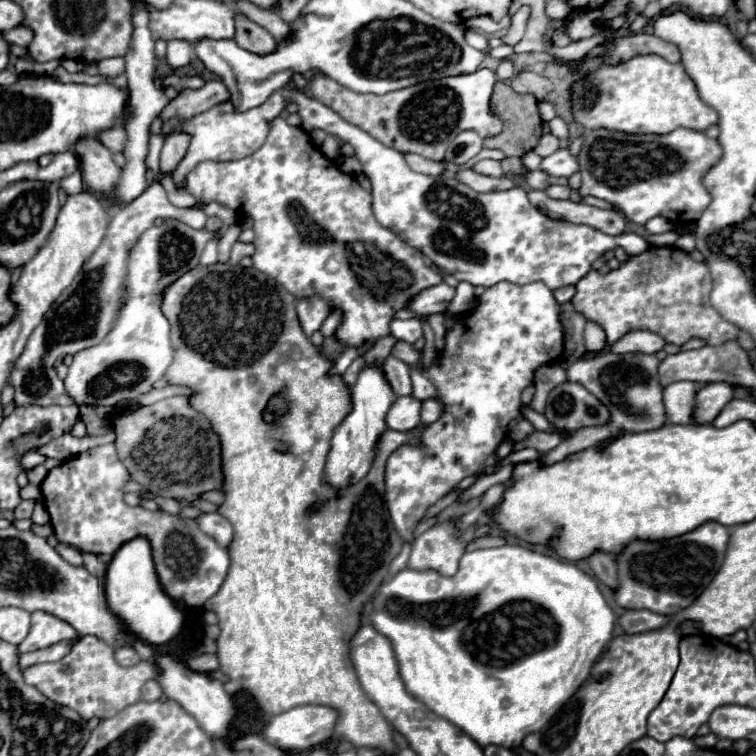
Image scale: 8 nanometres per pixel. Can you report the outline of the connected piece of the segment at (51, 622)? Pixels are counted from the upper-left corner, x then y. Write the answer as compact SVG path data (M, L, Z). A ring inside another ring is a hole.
M32 613L32 627L28 637L18 645L20 653L36 651L50 647L58 641L72 641L72 637L78 637L76 629L68 625L66 621L60 621L58 617L52 617L50 613Z

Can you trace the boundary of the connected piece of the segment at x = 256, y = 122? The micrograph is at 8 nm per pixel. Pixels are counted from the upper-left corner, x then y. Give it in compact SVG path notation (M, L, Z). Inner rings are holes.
M276 91L268 97L268 101L264 101L258 107L252 107L248 111L236 111L232 101L224 101L224 103L214 105L212 109L198 113L192 119L184 121L180 125L180 131L190 135L190 145L188 145L182 161L170 173L174 185L178 189L182 189L186 175L202 161L208 161L208 159L210 161L234 161L234 159L244 159L244 157L252 155L254 151L258 151L262 147L262 143L266 141L266 135L270 131L270 123L282 113L284 107L286 107L286 101L284 101L282 93Z

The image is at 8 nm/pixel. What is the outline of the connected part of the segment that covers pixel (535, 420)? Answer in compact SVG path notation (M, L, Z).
M522 407L522 415L534 425L534 429L536 431L544 431L544 433L560 433L562 429L558 429L558 427L554 427L544 415L540 415L540 413L536 413L532 407Z

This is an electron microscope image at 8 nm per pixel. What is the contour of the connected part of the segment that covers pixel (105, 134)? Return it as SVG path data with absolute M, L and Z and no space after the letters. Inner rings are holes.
M114 127L108 131L102 131L98 135L98 139L112 151L112 153L120 153L124 147L124 129L122 127Z

